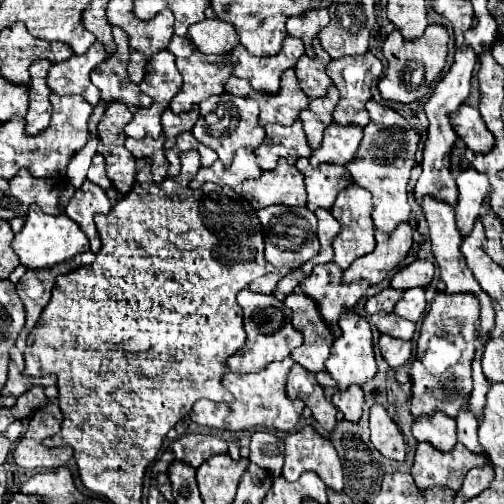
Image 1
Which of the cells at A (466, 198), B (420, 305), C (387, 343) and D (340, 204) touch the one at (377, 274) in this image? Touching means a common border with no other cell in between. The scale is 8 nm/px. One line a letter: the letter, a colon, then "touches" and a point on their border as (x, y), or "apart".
A: apart
B: apart
C: apart
D: touches (363, 255)

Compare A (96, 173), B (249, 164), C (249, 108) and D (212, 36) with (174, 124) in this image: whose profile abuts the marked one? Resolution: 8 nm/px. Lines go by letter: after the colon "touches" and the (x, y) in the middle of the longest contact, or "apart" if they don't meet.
A: apart
B: apart
C: touches (197, 118)
D: apart

